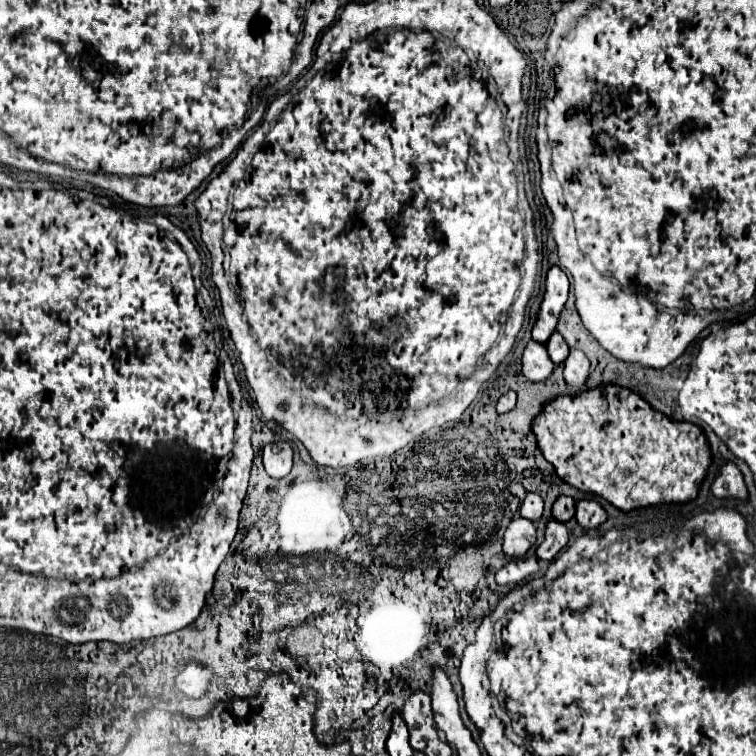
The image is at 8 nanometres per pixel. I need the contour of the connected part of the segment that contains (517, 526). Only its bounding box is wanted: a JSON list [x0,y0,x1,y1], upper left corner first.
[504,516,536,558]

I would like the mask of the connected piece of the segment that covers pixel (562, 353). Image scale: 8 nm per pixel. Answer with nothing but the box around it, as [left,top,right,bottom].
[546,332,568,364]

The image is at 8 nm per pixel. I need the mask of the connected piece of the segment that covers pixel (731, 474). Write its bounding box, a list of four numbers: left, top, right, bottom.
[710,462,746,498]

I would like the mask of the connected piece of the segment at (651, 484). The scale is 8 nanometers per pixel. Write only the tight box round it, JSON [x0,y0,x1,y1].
[532,386,710,510]

